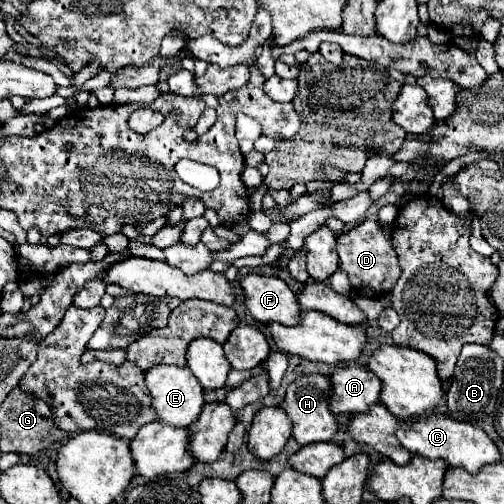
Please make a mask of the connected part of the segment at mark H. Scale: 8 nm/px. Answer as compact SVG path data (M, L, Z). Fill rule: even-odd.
M302 375L294 383L290 383L280 407L290 417L292 437L300 445L308 445L308 443L316 443L316 441L330 441L332 435L336 433L338 425L336 425L334 415L328 409L330 395L332 395L332 385L330 385L330 379L326 375Z

